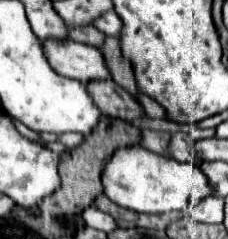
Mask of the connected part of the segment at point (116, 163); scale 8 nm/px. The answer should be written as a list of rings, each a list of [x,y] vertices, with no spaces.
[[[140,145],[122,147],[106,159],[102,167],[102,185],[104,185],[104,195],[110,201],[138,213],[186,211],[192,199],[202,199],[212,193],[204,173],[196,165],[168,159]]]

